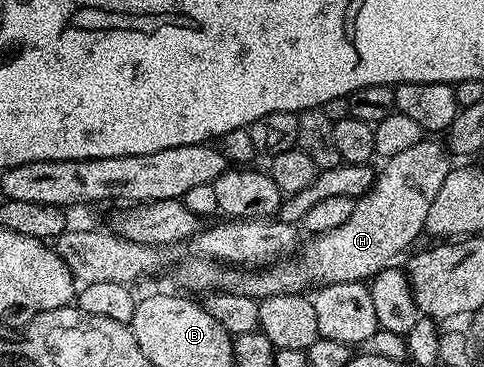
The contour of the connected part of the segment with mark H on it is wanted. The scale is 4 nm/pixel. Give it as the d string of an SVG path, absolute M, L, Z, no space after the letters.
M424 138L412 150L404 150L404 154L396 154L385 161L386 169L378 176L378 181L370 188L370 193L363 200L359 199L352 210L352 216L342 226L334 230L317 233L299 250L286 264L286 272L270 272L267 276L254 276L250 280L249 291L255 297L265 298L275 296L278 292L302 292L309 286L310 280L314 286L323 284L339 284L340 282L366 282L378 275L383 268L389 268L394 260L418 235L423 235L428 206L432 198L444 182L451 170L451 161L446 161L447 151L443 145L437 144L437 139Z

